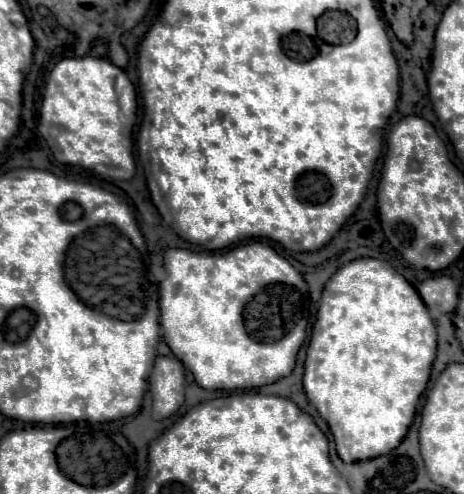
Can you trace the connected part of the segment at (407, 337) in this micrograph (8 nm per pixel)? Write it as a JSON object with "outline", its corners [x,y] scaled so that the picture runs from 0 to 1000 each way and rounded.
{"outline":[[[763,524],[733,540],[694,589],[672,686],[655,735],[655,791],[690,844],[711,860],[724,913],[741,937],[784,933],[858,905],[875,881],[905,800],[914,796],[927,743],[940,723],[940,662],[901,589],[823,524]]]}

